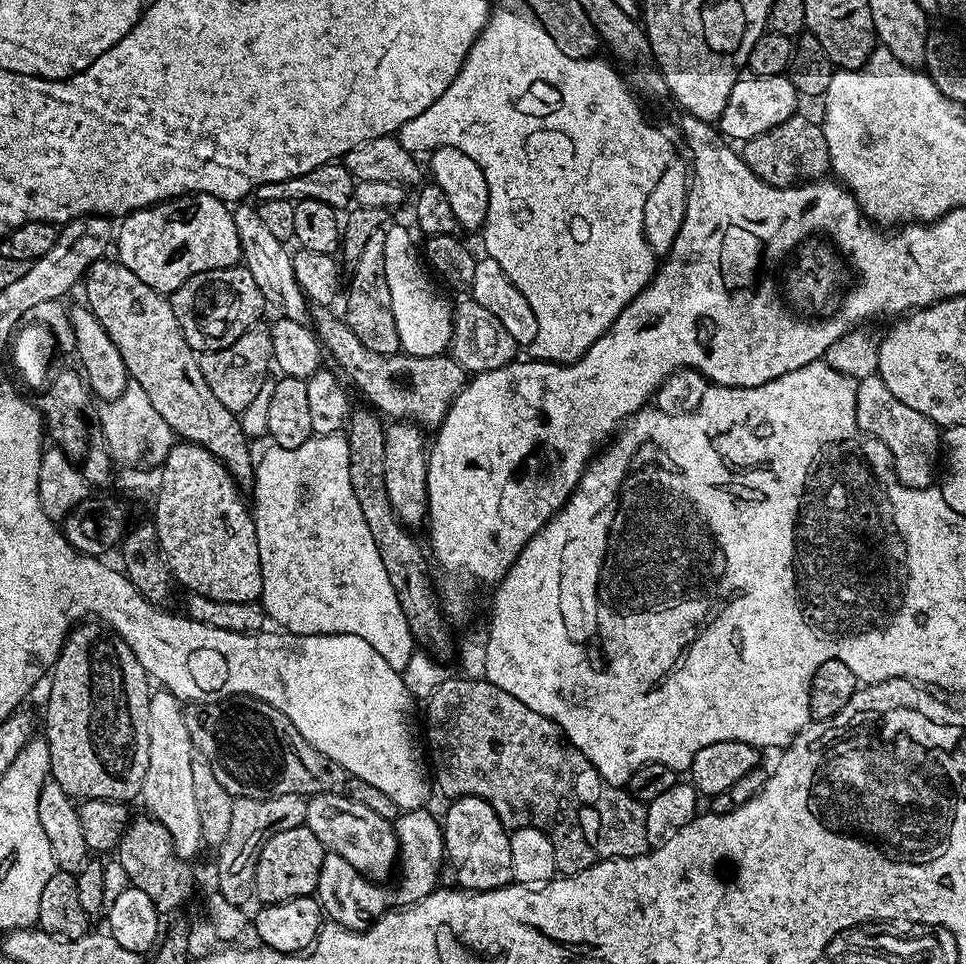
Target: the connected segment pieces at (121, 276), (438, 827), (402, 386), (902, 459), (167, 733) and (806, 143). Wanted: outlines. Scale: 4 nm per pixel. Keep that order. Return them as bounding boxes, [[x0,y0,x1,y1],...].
[[82,258,254,485],[315,810,446,930],[310,306,466,430],[854,374,942,488],[142,690,204,858],[742,114,830,188]]

